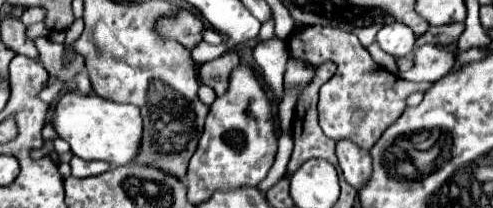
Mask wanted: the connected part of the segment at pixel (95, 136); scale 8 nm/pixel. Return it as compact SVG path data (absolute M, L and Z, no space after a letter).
M67 91L59 97L51 117L51 125L55 127L57 135L69 143L73 155L87 161L95 161L95 159L107 161L113 167L133 163L143 133L139 107L113 103L109 99L97 97L95 93L79 95L77 91Z

